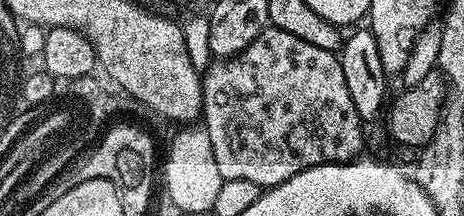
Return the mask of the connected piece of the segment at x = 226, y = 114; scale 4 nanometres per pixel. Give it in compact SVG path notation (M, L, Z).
M268 25L257 41L234 59L212 62L202 81L201 123L213 145L213 157L223 180L253 181L253 185L270 189L310 167L360 158L365 123L349 97L342 61L336 52L317 49L317 45L309 45L309 41L301 41L285 29Z

